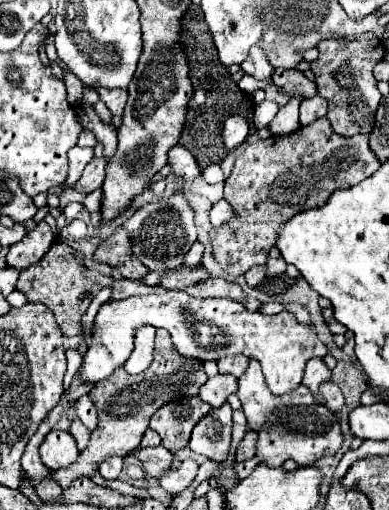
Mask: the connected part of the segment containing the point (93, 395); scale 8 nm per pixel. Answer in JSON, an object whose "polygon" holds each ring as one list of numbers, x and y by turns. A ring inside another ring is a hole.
{"polygon":[[156,330,156,350,154,350,154,362,152,366,142,374,128,374,122,368,116,368,106,380,100,380,92,392,88,394,98,410,98,426,92,430,88,446,80,452,74,464,70,464,64,470,54,472,54,480,66,488,66,484,72,484,78,476,92,476,98,470,98,464,112,456,126,456,128,452,136,450,140,446,140,440,144,432,148,430,148,422,152,414,172,402,182,398,182,394,194,394,198,396,202,384,208,380,208,374,204,372,202,360,186,358,178,354,174,348,170,334,166,330]]}

